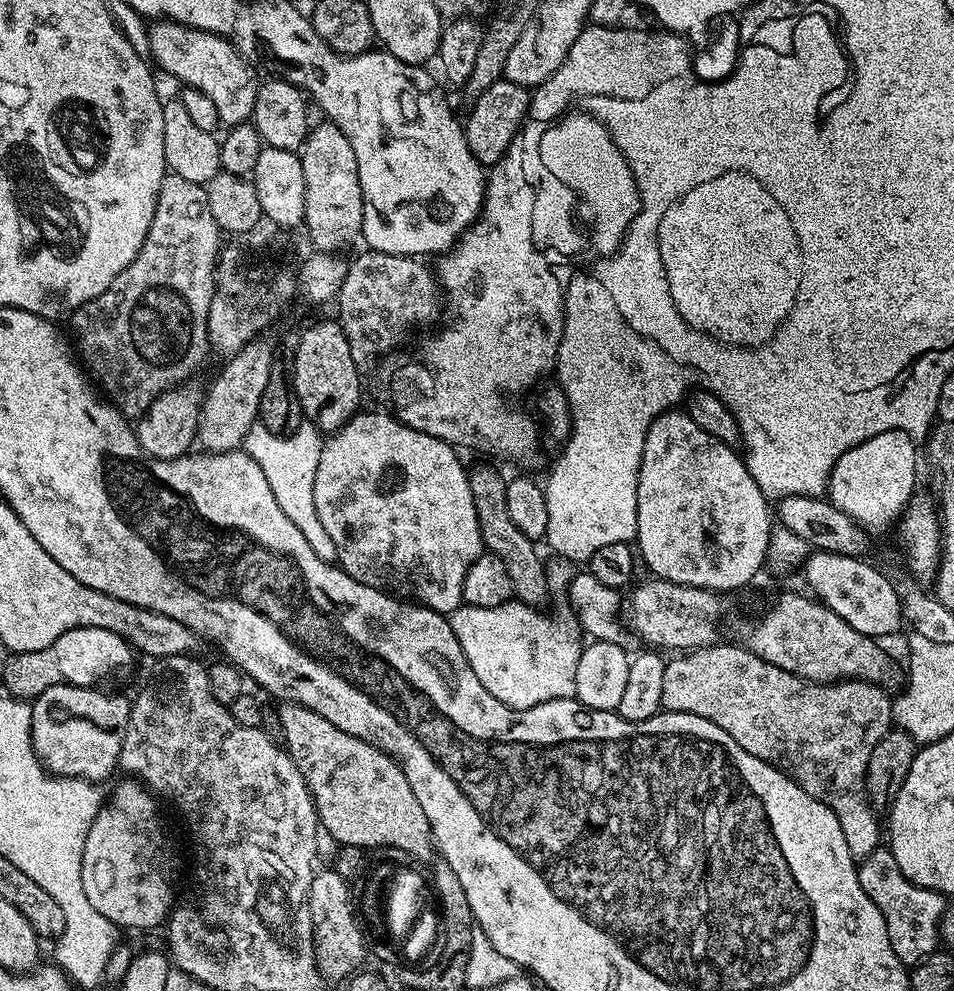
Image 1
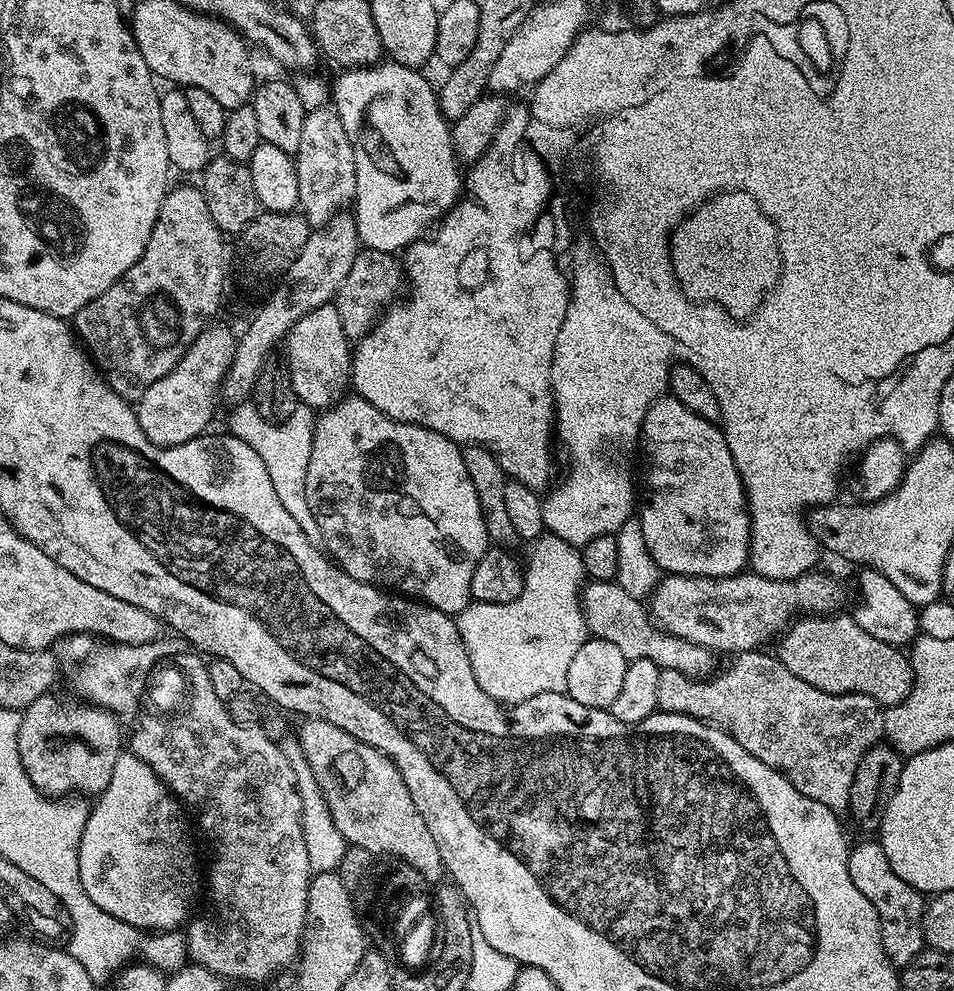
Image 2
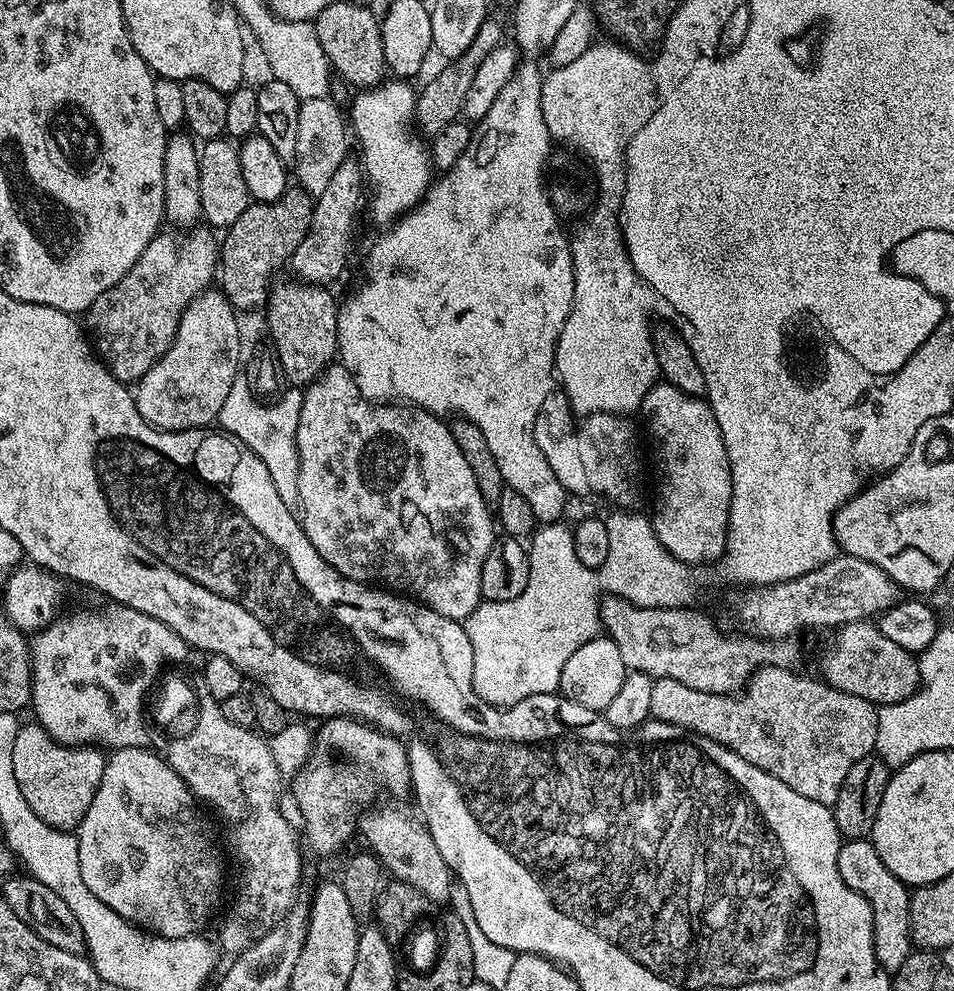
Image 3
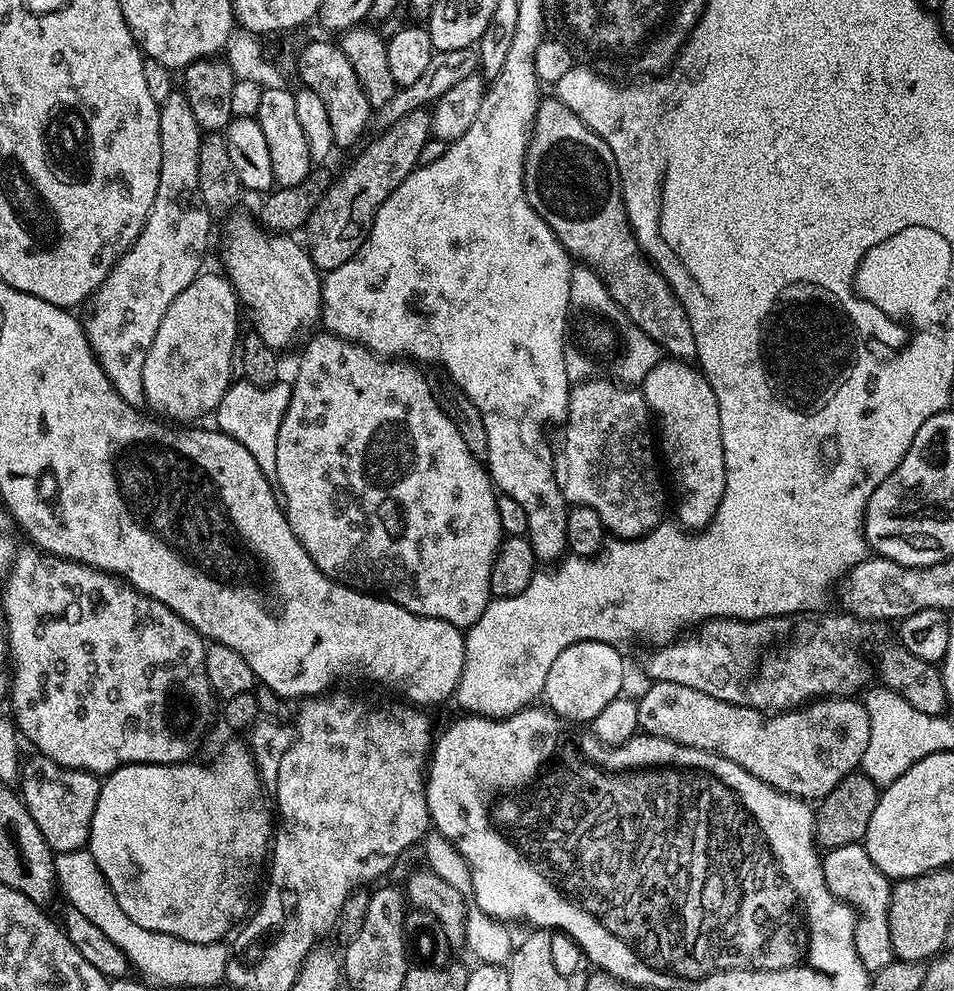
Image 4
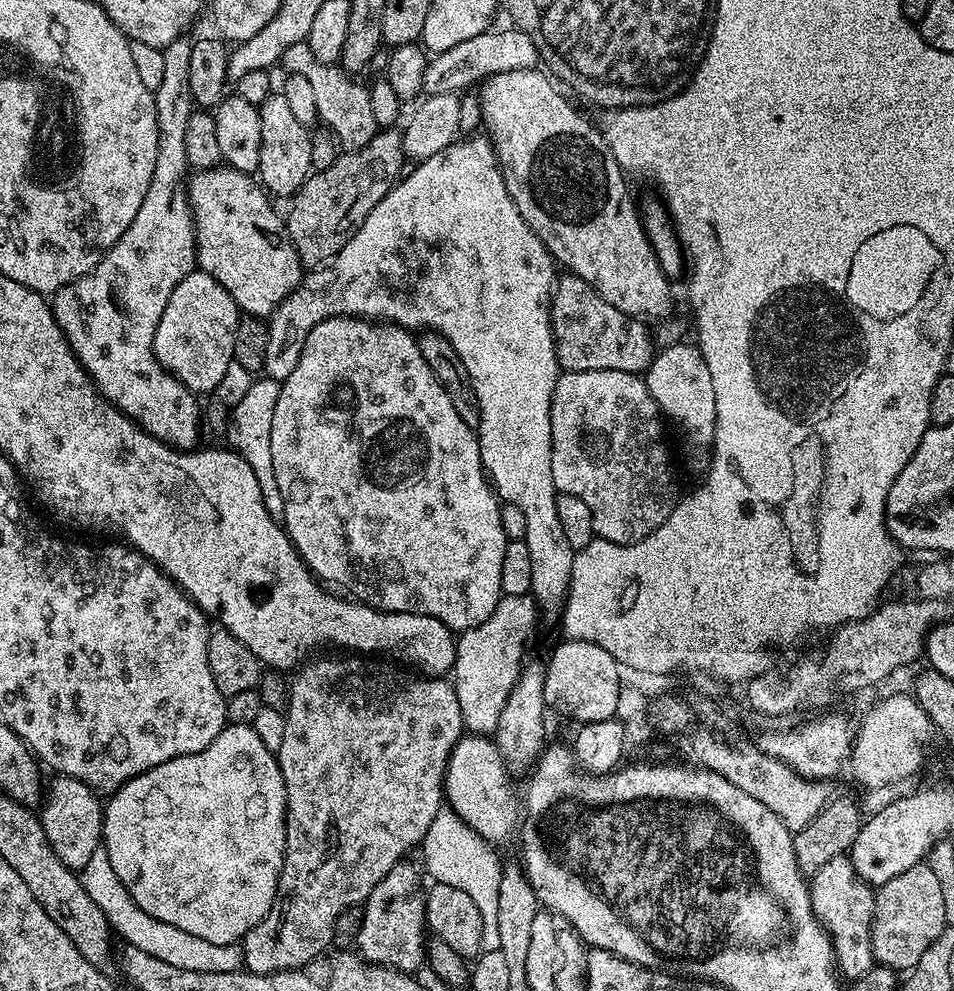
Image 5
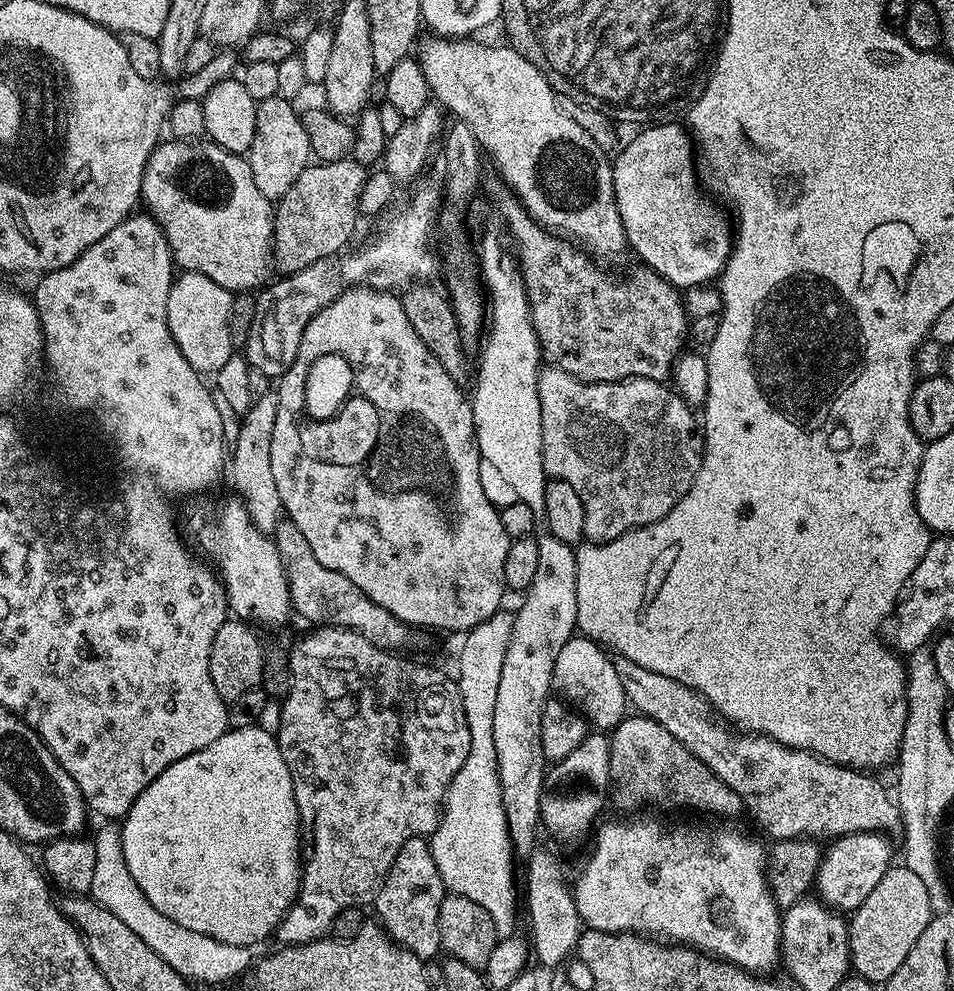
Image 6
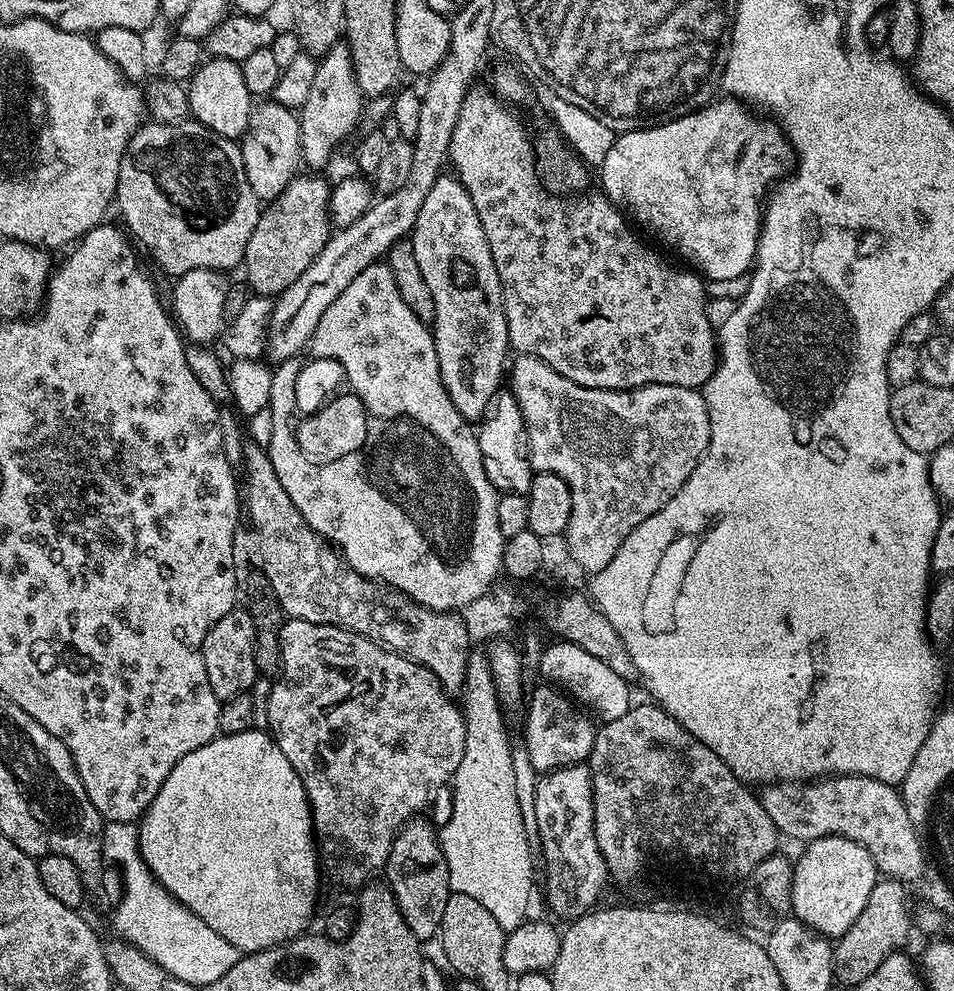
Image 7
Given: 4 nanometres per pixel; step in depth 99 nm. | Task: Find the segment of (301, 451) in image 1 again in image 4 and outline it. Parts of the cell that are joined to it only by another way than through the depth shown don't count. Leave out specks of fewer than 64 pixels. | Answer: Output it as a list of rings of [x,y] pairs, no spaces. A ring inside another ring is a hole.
[[[240,378],[228,385],[226,394],[222,394],[222,402],[218,402],[214,413],[215,427],[242,442],[242,446],[246,446],[246,450],[254,454],[258,470],[262,470],[262,474],[269,478],[274,478],[278,474],[278,426],[282,426],[282,418],[286,414],[291,393],[292,385],[288,382],[277,382],[263,388]]]

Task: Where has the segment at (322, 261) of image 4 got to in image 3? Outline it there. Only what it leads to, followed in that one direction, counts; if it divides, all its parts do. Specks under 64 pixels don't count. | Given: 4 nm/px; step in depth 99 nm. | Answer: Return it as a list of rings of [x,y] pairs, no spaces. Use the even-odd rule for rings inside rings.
[[[495,18],[484,20],[471,46],[461,56],[455,57],[449,63],[452,65],[442,69],[424,89],[422,87],[419,89],[414,120],[421,133],[435,134],[440,132],[447,124],[454,123],[463,113],[466,94],[470,94],[470,86],[474,83],[474,74],[478,74],[478,66],[482,66],[486,54],[490,54],[500,47],[505,39],[503,36],[504,28]]]

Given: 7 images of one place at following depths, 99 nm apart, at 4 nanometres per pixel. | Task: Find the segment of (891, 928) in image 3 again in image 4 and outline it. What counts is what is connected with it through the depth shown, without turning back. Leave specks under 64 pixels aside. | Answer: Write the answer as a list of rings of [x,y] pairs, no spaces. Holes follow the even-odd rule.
[[[863,843],[847,844],[837,848],[829,848],[823,853],[824,877],[830,894],[836,900],[843,900],[853,908],[856,917],[854,930],[854,946],[864,969],[874,974],[882,970],[882,966],[890,966],[893,960],[890,946],[890,898],[893,881],[870,862],[870,854]]]

